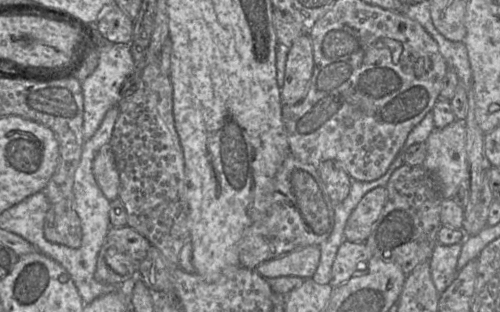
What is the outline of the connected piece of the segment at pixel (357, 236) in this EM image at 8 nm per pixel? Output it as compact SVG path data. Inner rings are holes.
M376 187L367 192L349 216L344 239L349 242L365 243L387 200L386 187Z

